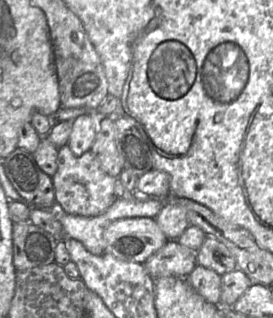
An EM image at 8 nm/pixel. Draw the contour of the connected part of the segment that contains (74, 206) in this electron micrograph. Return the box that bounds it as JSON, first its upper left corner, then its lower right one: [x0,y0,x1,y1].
[51,144,118,217]

